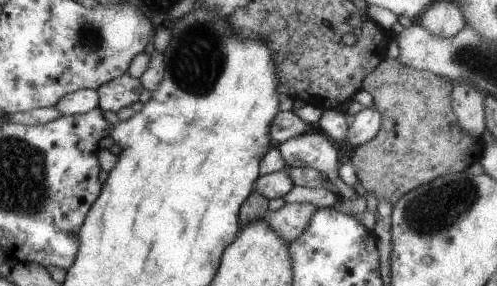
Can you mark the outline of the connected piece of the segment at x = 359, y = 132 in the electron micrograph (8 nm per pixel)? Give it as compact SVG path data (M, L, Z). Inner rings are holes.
M373 105L352 114L352 116L348 116L346 111L343 114L348 124L345 141L350 146L358 147L360 144L368 142L380 129L382 118L380 118L380 112Z

